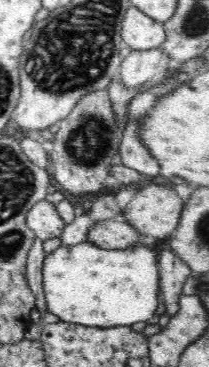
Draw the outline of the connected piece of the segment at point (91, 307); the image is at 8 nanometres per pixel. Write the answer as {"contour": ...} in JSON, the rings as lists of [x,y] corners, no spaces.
{"contour":[[[85,240],[75,245],[61,246],[43,264],[43,288],[45,288],[46,308],[63,322],[83,326],[111,328],[113,325],[133,325],[147,322],[155,316],[159,308],[159,268],[158,252],[145,244],[126,250],[103,250]]]}

